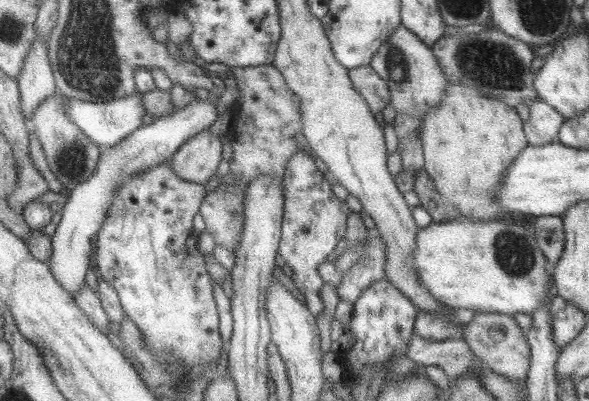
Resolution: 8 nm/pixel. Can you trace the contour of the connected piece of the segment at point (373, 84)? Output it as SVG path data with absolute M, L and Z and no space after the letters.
M370 66L348 70L348 75L353 88L365 99L371 112L380 117L390 100L386 82Z

